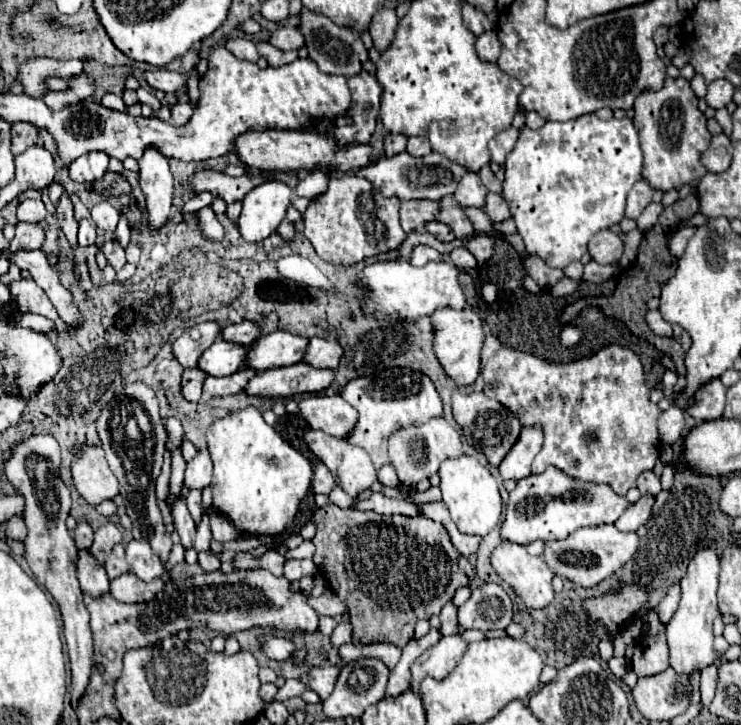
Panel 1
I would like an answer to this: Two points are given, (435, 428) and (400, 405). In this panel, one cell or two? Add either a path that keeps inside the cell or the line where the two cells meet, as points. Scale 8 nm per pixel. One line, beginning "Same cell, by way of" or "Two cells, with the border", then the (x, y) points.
Two cells, with the border (389, 463), (387, 442), (392, 433), (407, 426), (419, 425), (434, 417), (443, 416)

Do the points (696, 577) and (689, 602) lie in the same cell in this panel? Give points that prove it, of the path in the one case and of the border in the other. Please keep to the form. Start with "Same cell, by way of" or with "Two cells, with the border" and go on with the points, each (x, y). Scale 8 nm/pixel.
Same cell, by way of (693, 589)

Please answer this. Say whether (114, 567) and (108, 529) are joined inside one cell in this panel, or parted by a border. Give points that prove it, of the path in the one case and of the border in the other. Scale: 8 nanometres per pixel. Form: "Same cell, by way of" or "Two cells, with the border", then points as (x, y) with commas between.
Two cells, with the border (103, 566), (103, 564), (106, 563), (108, 555), (112, 553), (114, 545), (120, 544)

